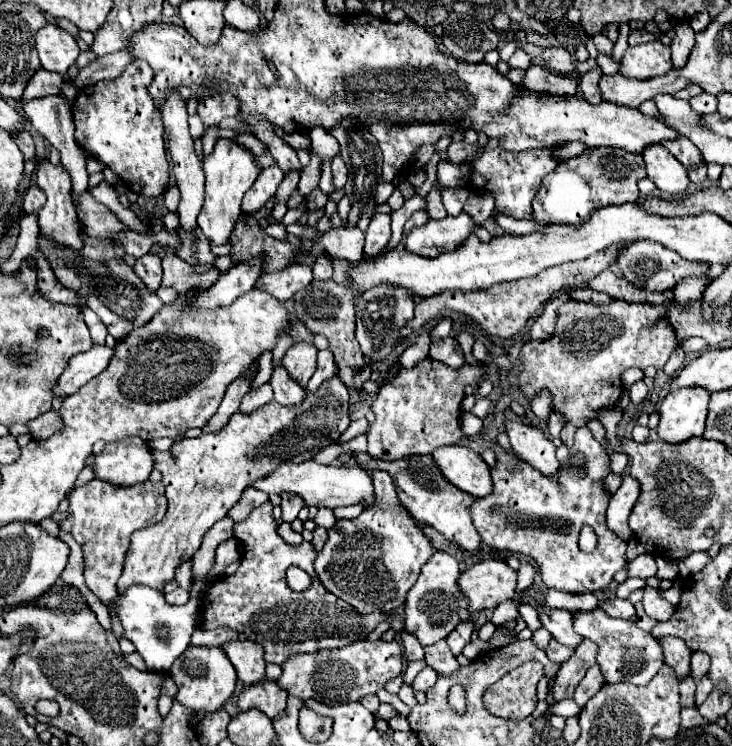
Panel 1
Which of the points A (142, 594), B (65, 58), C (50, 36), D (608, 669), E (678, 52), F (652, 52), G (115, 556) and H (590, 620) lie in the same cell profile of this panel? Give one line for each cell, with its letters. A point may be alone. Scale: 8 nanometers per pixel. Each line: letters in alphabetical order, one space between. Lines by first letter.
A
B C
D H
E
F
G

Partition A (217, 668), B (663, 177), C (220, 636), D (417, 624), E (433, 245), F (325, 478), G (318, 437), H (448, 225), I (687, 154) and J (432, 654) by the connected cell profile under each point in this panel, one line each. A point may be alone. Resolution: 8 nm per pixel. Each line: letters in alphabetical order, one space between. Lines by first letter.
A
B
C
D
E H
F
G
I
J

